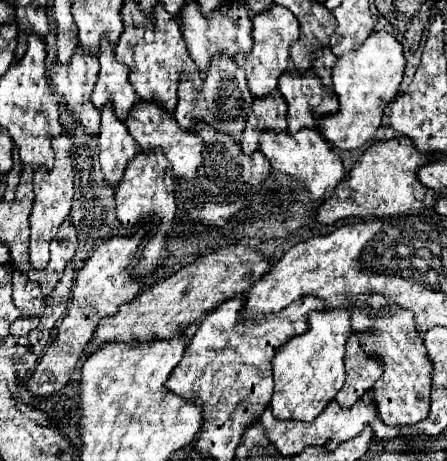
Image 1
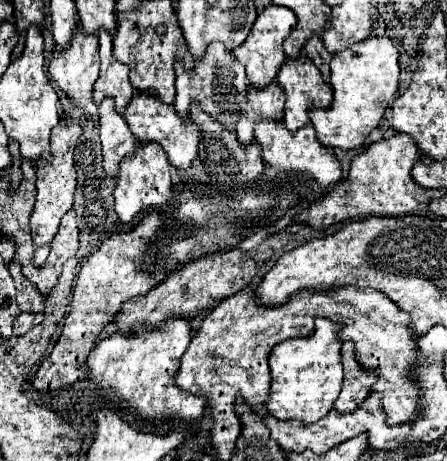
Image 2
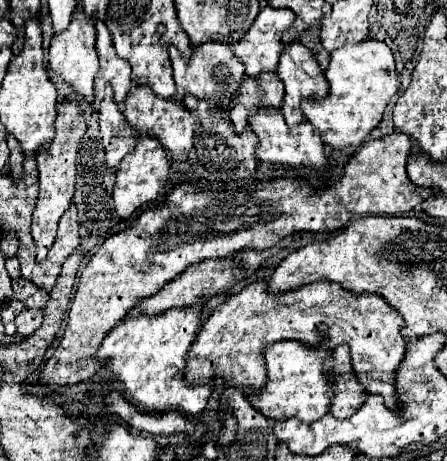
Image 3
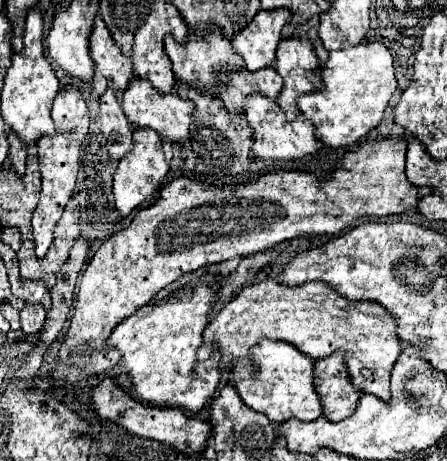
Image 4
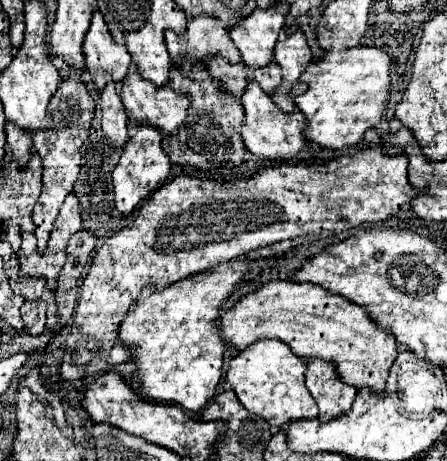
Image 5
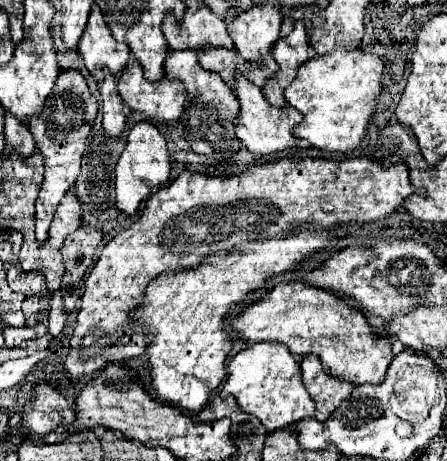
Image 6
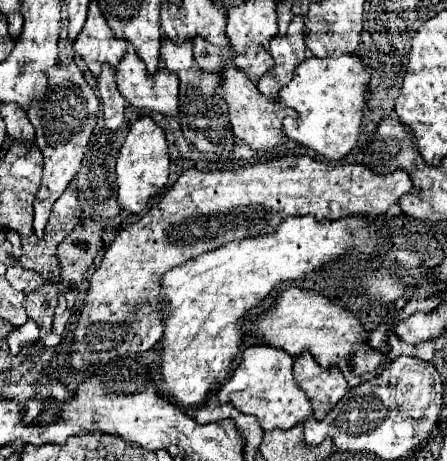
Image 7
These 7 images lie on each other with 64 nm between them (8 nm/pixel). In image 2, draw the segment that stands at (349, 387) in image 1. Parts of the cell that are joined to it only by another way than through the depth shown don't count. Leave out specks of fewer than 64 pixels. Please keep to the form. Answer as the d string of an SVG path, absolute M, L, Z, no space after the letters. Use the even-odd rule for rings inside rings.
M346 340L342 344L342 364L344 364L344 382L334 408L354 410L370 394L372 384L376 382L376 374L368 372L362 364L358 364L352 340Z

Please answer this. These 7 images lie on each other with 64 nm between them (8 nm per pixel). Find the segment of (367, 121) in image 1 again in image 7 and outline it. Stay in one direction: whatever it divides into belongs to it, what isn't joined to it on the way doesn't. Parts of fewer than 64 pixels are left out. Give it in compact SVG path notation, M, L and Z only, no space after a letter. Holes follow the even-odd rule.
M354 54L306 58L296 66L292 82L280 90L280 104L300 112L298 120L290 120L290 124L284 122L286 136L326 158L340 160L358 142L364 108L370 96L370 80L372 66L368 58Z

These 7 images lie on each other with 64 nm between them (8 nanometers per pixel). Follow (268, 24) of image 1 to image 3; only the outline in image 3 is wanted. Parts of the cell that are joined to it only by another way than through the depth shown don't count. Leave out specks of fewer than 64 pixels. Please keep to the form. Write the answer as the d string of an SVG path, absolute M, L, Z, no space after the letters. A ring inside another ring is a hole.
M266 6L256 16L252 28L234 46L234 54L244 62L246 76L258 78L262 72L274 72L282 54L282 34L294 24L292 10Z

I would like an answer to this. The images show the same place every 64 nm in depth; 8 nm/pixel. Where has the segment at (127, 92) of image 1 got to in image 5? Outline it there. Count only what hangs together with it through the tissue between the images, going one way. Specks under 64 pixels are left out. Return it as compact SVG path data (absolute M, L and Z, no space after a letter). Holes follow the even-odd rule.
M94 12L90 30L84 38L84 56L93 82L95 78L105 79L107 74L112 76L114 82L122 82L130 72L130 54L112 40L100 12Z

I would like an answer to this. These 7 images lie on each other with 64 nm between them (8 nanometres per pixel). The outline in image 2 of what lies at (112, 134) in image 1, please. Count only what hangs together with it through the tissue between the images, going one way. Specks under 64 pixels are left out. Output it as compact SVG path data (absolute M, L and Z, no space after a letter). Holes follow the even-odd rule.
M104 98L104 102L98 108L98 116L100 116L98 122L100 142L104 152L104 170L108 172L108 176L118 176L120 160L136 152L136 138L132 136L122 114L116 112L112 98Z

